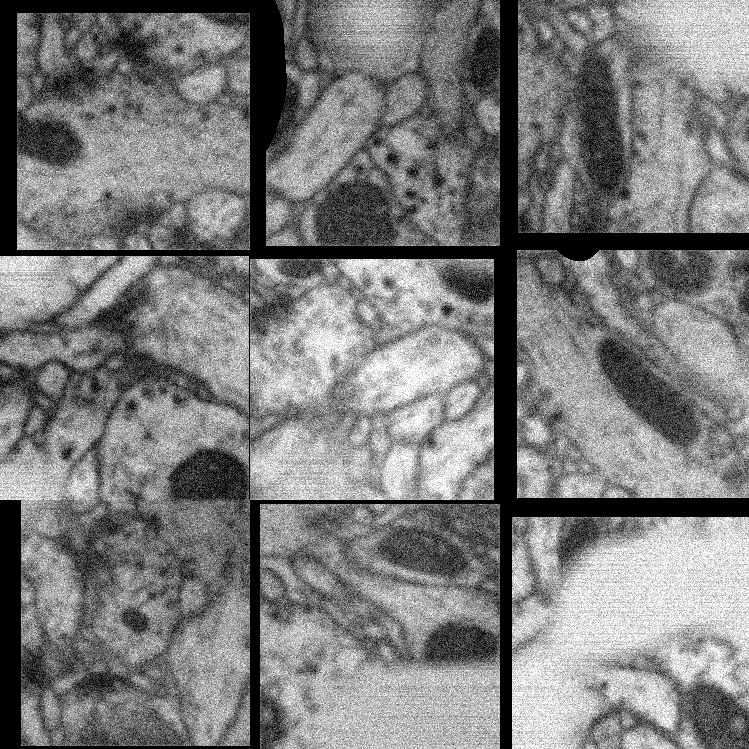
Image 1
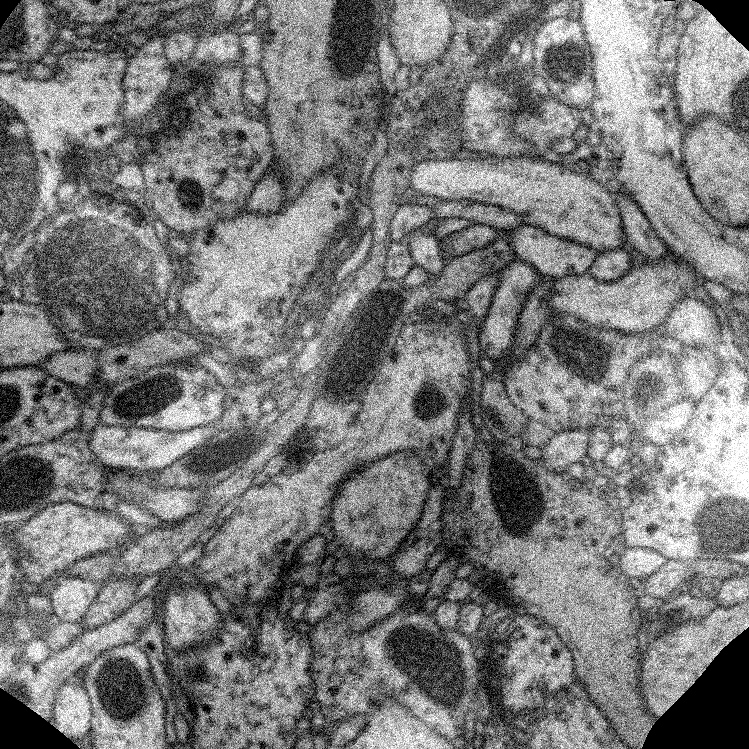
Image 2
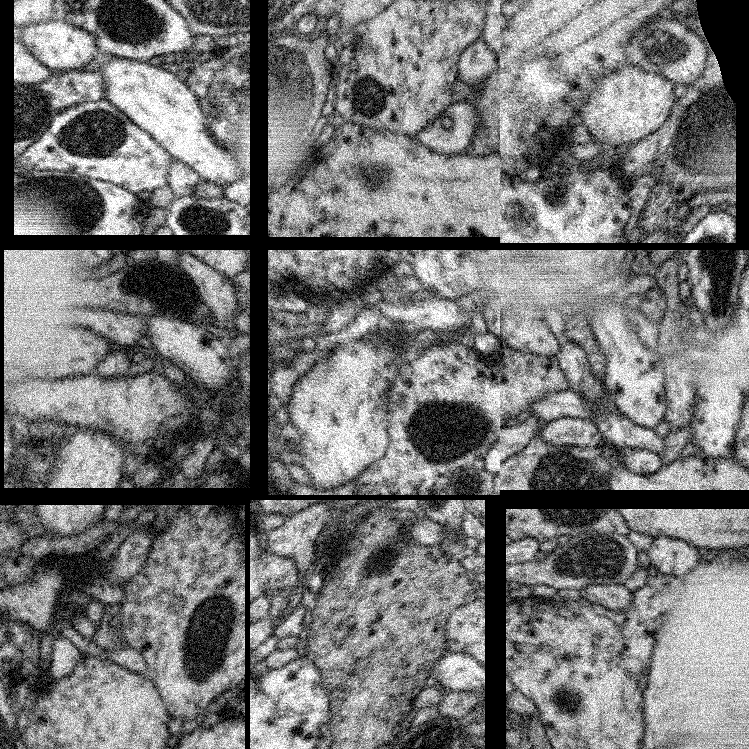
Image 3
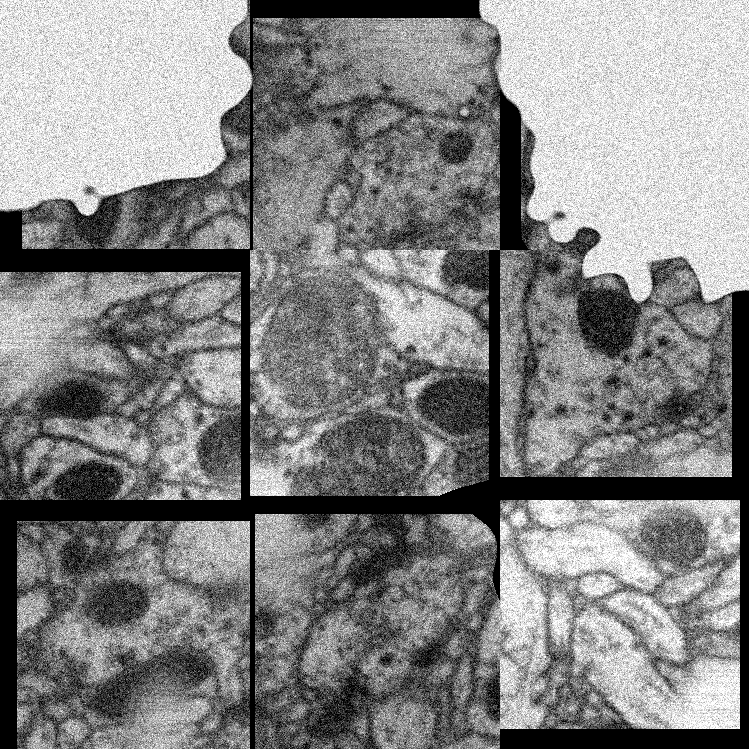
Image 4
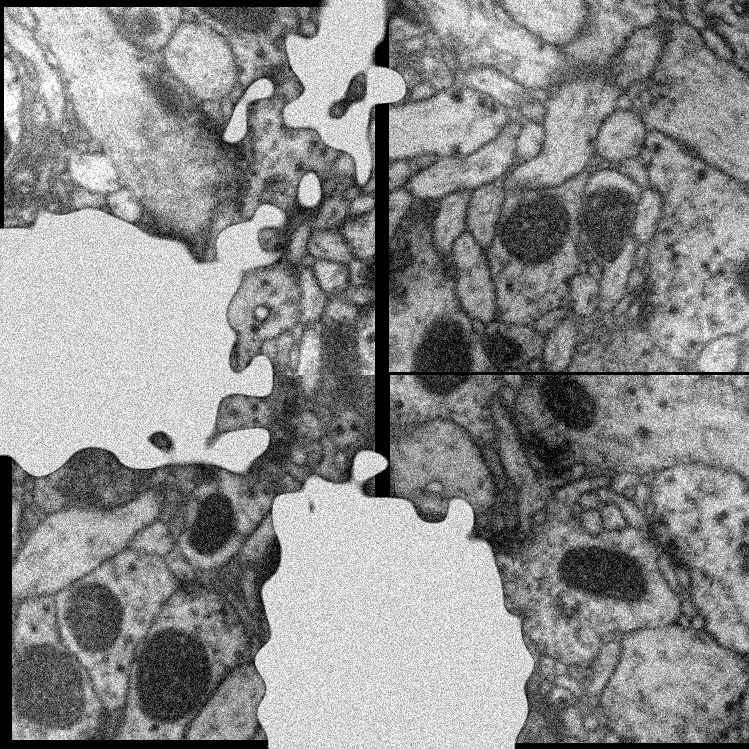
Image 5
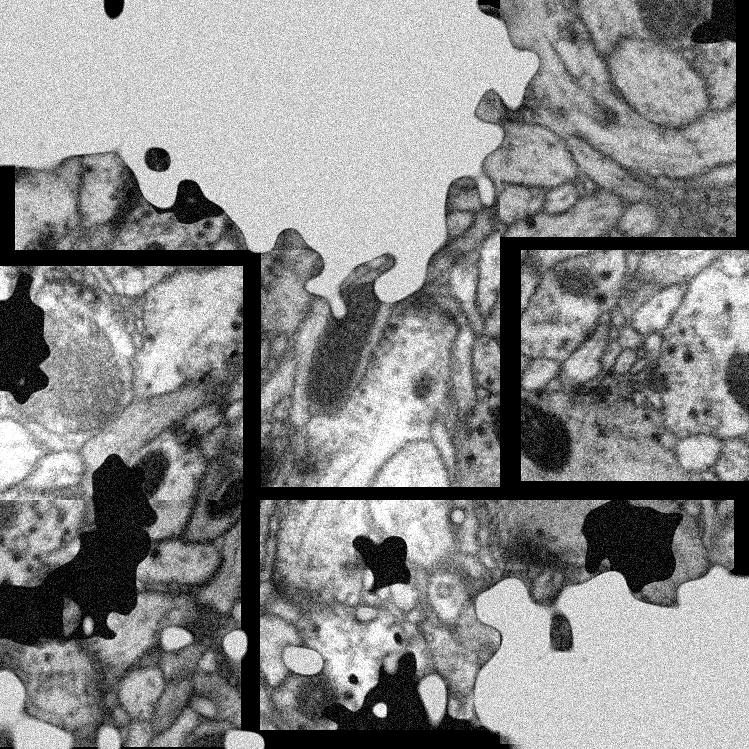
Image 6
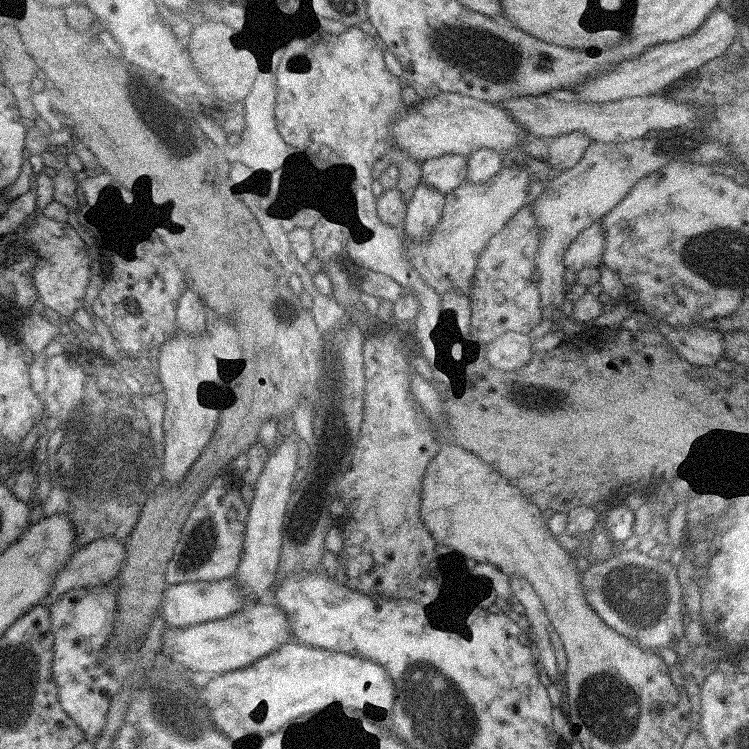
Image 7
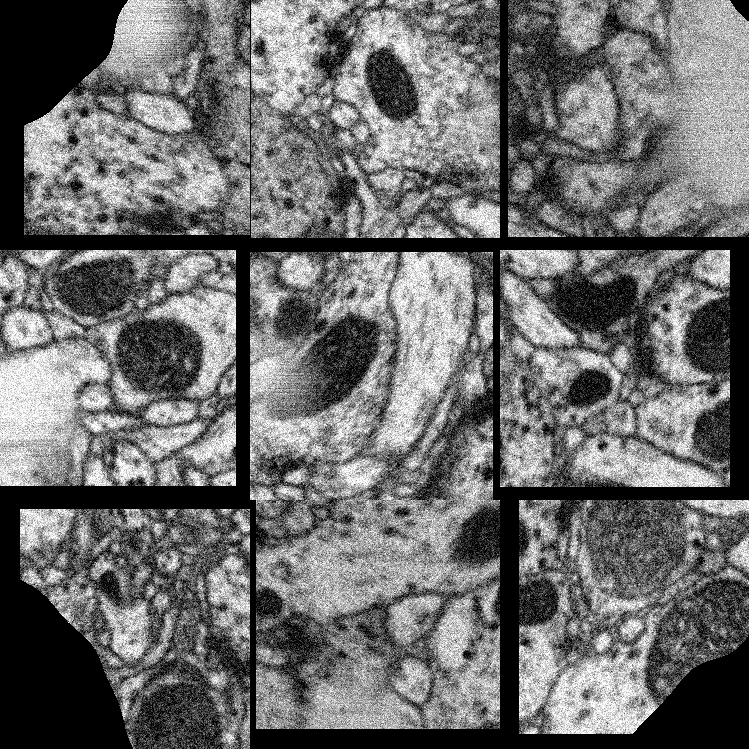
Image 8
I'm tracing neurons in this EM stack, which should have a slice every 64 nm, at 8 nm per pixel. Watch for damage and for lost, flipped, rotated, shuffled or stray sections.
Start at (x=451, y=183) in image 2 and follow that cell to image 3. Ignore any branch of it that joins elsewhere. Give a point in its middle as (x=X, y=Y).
(x=635, y=382)

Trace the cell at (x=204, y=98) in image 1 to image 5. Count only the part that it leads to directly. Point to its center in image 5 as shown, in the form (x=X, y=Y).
(x=721, y=357)

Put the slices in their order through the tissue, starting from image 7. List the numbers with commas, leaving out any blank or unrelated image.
7, 1, 6, 2, 4, 5, 3, 8

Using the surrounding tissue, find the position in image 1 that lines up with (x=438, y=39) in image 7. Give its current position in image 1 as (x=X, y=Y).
(x=422, y=272)

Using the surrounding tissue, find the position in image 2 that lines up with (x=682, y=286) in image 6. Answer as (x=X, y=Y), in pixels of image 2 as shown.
(x=684, y=408)

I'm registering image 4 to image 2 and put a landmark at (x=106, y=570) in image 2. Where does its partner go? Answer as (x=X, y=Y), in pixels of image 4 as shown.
(x=206, y=326)

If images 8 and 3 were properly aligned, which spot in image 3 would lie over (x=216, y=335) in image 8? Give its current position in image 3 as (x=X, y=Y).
(x=516, y=485)

